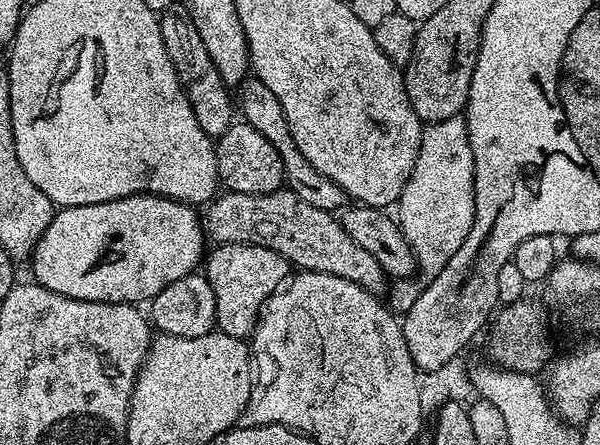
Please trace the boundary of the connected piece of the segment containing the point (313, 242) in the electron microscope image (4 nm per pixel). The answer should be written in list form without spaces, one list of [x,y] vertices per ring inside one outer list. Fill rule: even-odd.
[[[280,189],[268,195],[227,191],[212,198],[211,202],[206,204],[201,215],[201,222],[206,238],[212,244],[256,243],[265,249],[273,249],[273,253],[281,253],[281,257],[285,257],[287,262],[296,268],[317,273],[333,273],[333,277],[345,277],[345,281],[353,281],[366,291],[382,292],[385,272],[381,269],[377,257],[373,257],[373,253],[361,249],[361,245],[357,245],[357,241],[353,241],[353,237],[349,237],[349,233],[345,233],[345,229],[332,212],[313,209],[313,205],[301,201],[297,197],[297,193],[293,193],[289,189]]]

